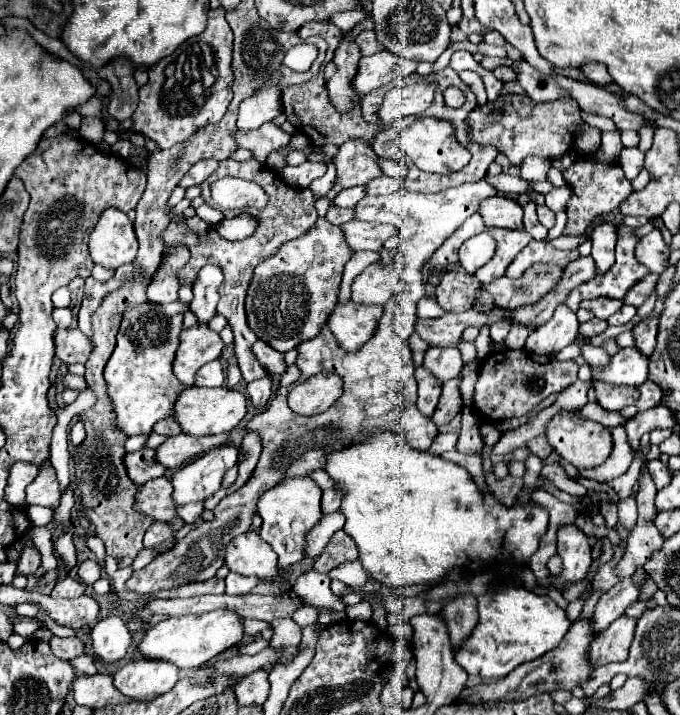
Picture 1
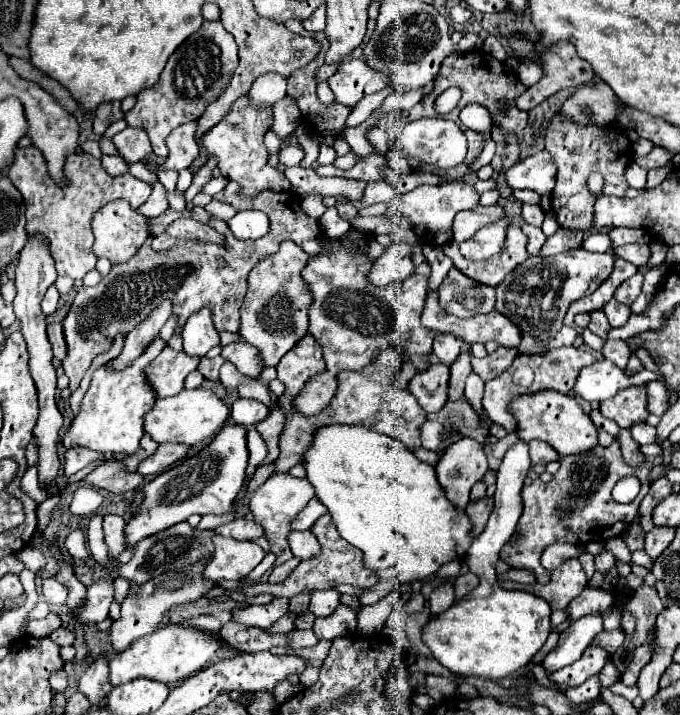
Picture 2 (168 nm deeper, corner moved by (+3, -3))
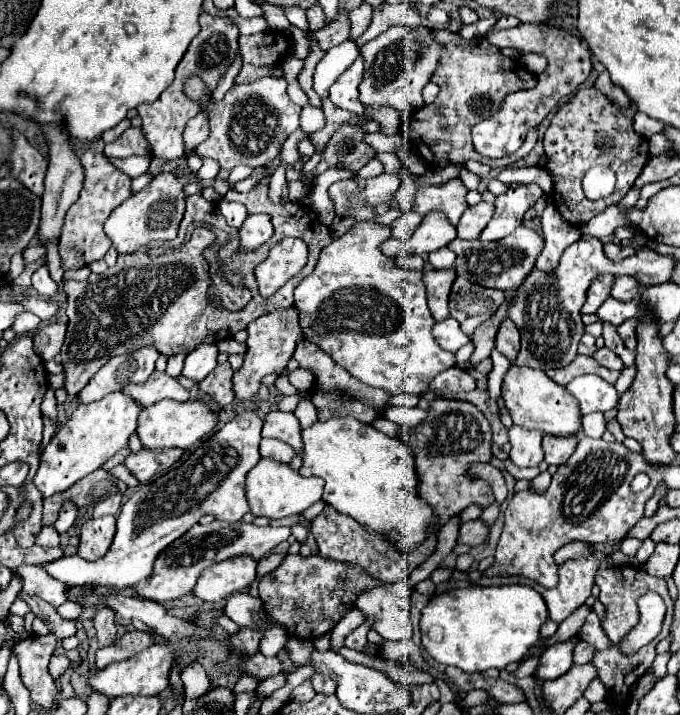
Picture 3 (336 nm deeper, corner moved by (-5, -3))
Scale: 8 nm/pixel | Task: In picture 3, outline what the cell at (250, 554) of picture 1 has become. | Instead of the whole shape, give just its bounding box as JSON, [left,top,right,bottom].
[194,555,256,603]

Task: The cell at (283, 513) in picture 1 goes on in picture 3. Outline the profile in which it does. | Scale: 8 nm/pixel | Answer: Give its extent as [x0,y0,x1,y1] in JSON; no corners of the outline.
[246,457,324,517]

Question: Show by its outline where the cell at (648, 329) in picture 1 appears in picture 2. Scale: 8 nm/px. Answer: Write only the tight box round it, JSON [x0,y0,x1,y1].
[602,339,634,369]

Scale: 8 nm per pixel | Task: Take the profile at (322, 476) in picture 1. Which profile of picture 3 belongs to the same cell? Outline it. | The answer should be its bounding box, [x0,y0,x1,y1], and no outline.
[262,411,302,469]

